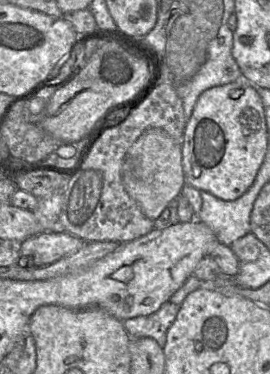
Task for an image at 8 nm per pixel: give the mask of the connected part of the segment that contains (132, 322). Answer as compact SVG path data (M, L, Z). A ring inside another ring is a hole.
M167 301L150 315L124 320L124 327L131 338L150 337L163 348L166 344L167 331L176 319L179 309L180 305Z

